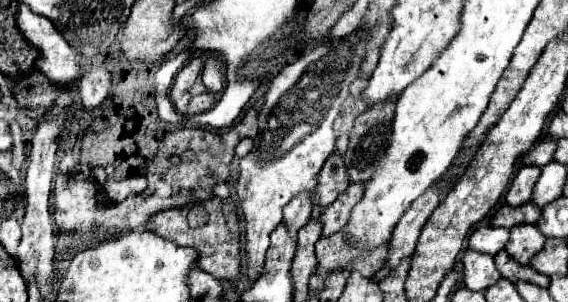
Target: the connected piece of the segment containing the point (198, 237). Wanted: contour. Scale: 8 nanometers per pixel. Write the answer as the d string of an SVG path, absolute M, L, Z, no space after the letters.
M211 196L203 202L191 202L181 208L161 210L151 216L147 228L161 238L167 238L179 246L189 246L197 250L197 266L219 280L237 280L239 276L239 220L235 214L235 204L231 198Z

